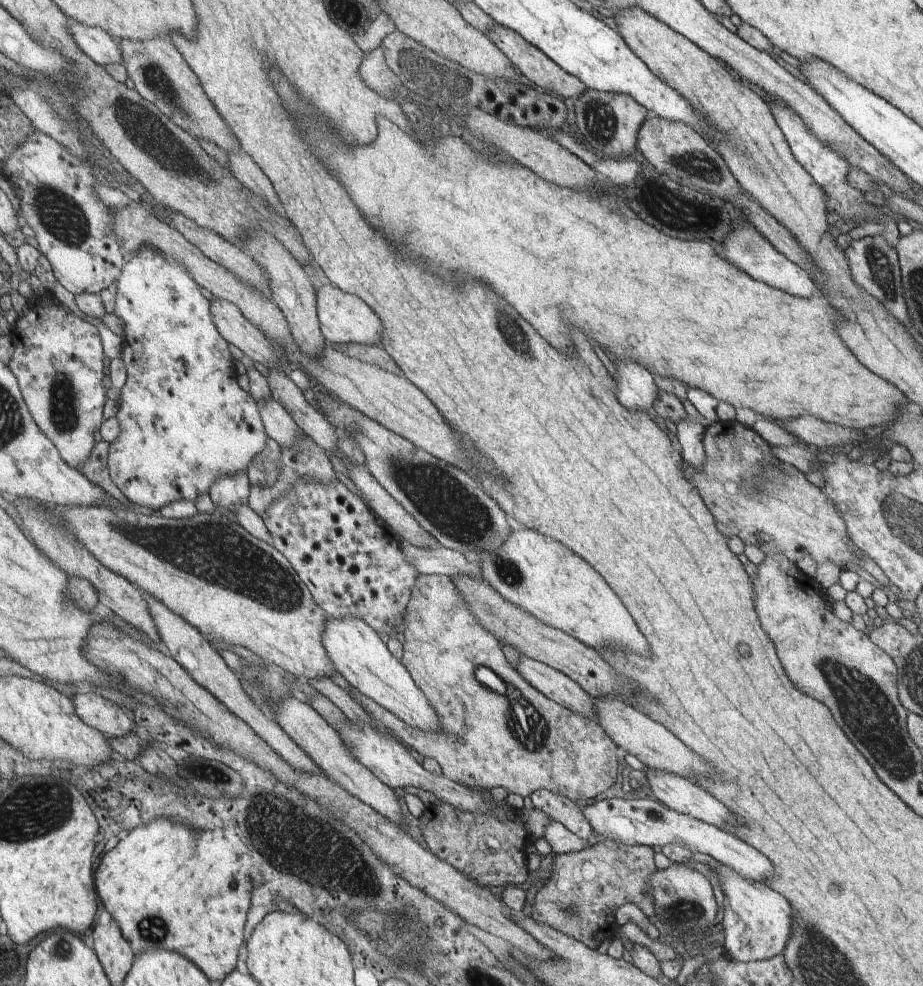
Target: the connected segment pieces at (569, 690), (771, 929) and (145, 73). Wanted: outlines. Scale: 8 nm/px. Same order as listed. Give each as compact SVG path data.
M520 655L514 667L528 684L544 693L544 696L568 708L570 712L586 715L598 722L592 696L563 672L526 655Z
M721 864L712 869L724 893L724 919L720 927L730 957L747 963L782 955L791 938L793 910L789 902L771 886L748 880L736 869Z
M159 38L143 43L122 39L119 43L127 76L133 80L135 89L144 99L156 105L160 112L193 137L214 142L228 153L242 150L239 138L231 131L216 104L209 99L199 76L170 40Z

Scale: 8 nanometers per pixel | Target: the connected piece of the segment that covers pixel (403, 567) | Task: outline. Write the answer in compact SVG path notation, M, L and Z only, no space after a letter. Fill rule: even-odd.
M337 478L328 484L316 482L308 482L308 484L306 484L297 482L289 493L286 493L283 498L276 500L271 504L271 507L263 515L263 519L267 523L267 527L269 528L273 540L272 546L277 548L289 561L291 561L293 568L299 573L304 584L307 584L308 590L314 597L316 604L319 604L320 608L323 608L326 614L333 616L334 618L349 616L360 617L384 639L385 635L389 634L391 628L395 626L395 622L398 619L404 618L404 610L406 610L406 606L410 602L415 580L418 579L420 574L415 568L412 568L411 564L408 564L404 553L400 550L399 544L388 526L368 508L361 498L348 490L348 488Z

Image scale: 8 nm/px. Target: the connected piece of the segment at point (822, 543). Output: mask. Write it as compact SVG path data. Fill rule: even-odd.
M736 420L708 424L702 437L707 458L705 465L701 471L697 471L683 460L685 475L701 491L701 496L710 514L713 514L719 531L736 532L724 534L727 540L731 536L740 537L745 545L760 547L766 555L782 553L796 564L802 558L812 558L818 565L826 561L833 562L840 570L848 570L850 564L858 565L857 558L854 557L858 548L848 534L847 524L839 508L832 500L823 500L822 488L810 483L805 473L774 456L773 445L768 445L753 429Z

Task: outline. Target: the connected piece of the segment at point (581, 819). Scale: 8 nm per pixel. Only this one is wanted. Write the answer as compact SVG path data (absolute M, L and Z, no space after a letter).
M540 789L530 795L532 804L537 809L543 810L550 818L563 824L578 838L593 840L593 830L587 818L581 811L582 803L570 800L560 792L553 793Z

